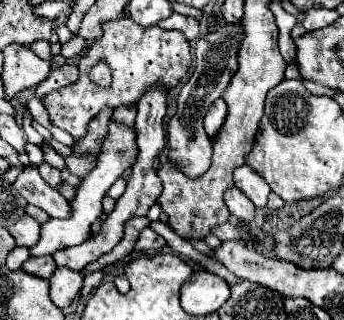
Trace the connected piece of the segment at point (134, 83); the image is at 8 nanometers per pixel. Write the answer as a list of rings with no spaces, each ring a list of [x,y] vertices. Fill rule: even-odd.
[[[130,17],[104,23],[102,29],[104,29],[104,35],[96,39],[78,61],[80,77],[76,85],[60,87],[52,91],[50,95],[46,95],[46,99],[42,101],[50,115],[52,125],[68,131],[76,141],[86,135],[88,123],[104,107],[110,107],[110,109],[132,107],[154,85],[166,85],[168,89],[172,89],[184,79],[192,63],[190,43],[180,31],[164,31],[160,27],[140,27]],[[100,59],[104,59],[112,67],[114,81],[110,87],[98,87],[88,77],[90,69]]]

